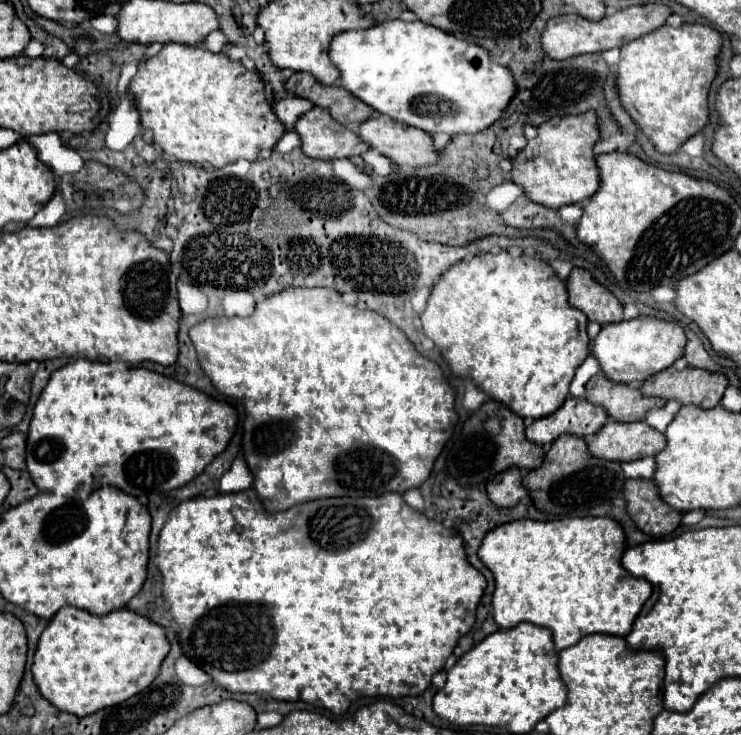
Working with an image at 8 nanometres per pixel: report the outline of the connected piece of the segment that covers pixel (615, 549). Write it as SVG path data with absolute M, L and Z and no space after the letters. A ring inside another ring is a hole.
M565 518L565 520L551 520L551 522L537 522L537 520L517 520L517 522L509 522L505 526L497 526L495 530L491 530L481 546L479 546L479 560L493 572L495 578L495 592L493 592L493 618L497 622L499 628L513 628L519 622L531 622L543 628L549 628L553 632L553 642L555 642L555 650L563 650L573 646L575 642L579 642L583 636L587 634L611 634L611 636L627 636L631 632L633 620L637 618L639 610L643 608L645 600L651 596L651 584L643 582L639 578L633 578L623 566L621 566L621 554L625 550L625 534L623 528L611 520L611 518Z

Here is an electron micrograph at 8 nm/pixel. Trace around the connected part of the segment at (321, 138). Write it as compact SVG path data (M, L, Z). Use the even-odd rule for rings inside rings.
M313 106L297 120L295 132L301 138L303 154L317 160L353 158L369 150L357 134L349 132L343 124L333 122L329 112L319 106Z

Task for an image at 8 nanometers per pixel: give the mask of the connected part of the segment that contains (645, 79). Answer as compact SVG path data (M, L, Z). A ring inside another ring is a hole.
M683 24L679 28L661 26L621 46L615 90L623 110L651 140L657 152L675 152L689 136L707 124L707 94L717 74L719 48L721 34L705 24Z

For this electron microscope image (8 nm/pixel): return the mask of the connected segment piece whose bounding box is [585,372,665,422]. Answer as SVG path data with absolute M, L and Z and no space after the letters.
M597 372L587 382L585 400L595 406L601 406L615 422L643 420L651 408L659 408L665 404L665 400L659 398L645 398L637 388L613 386L613 382L609 382L601 372Z

